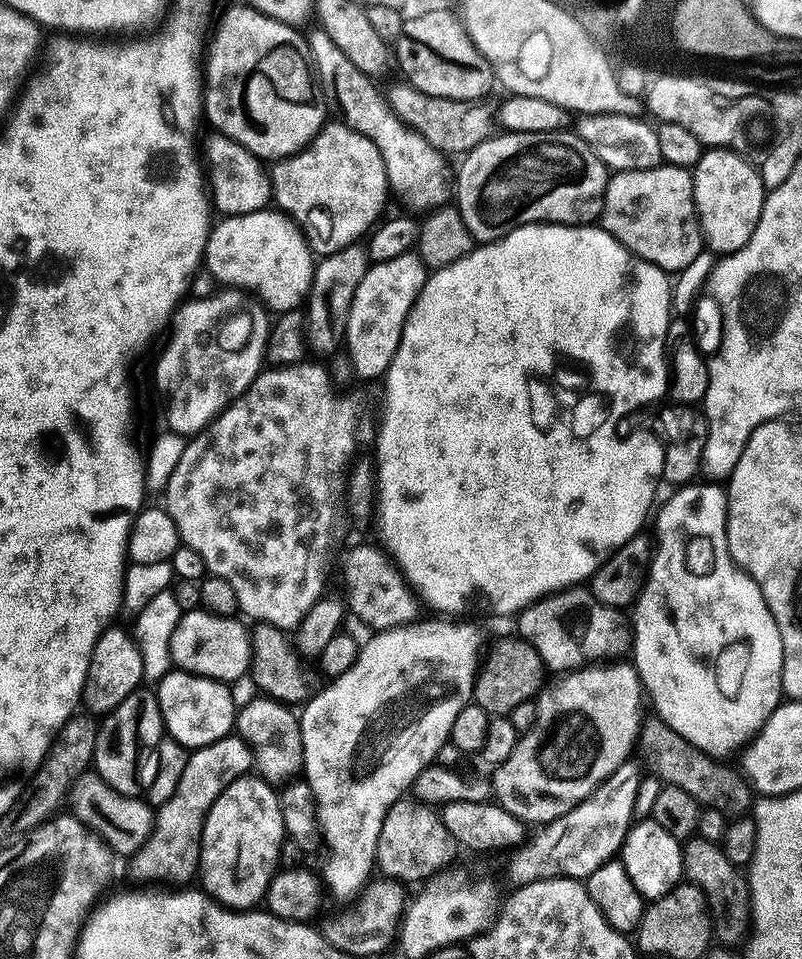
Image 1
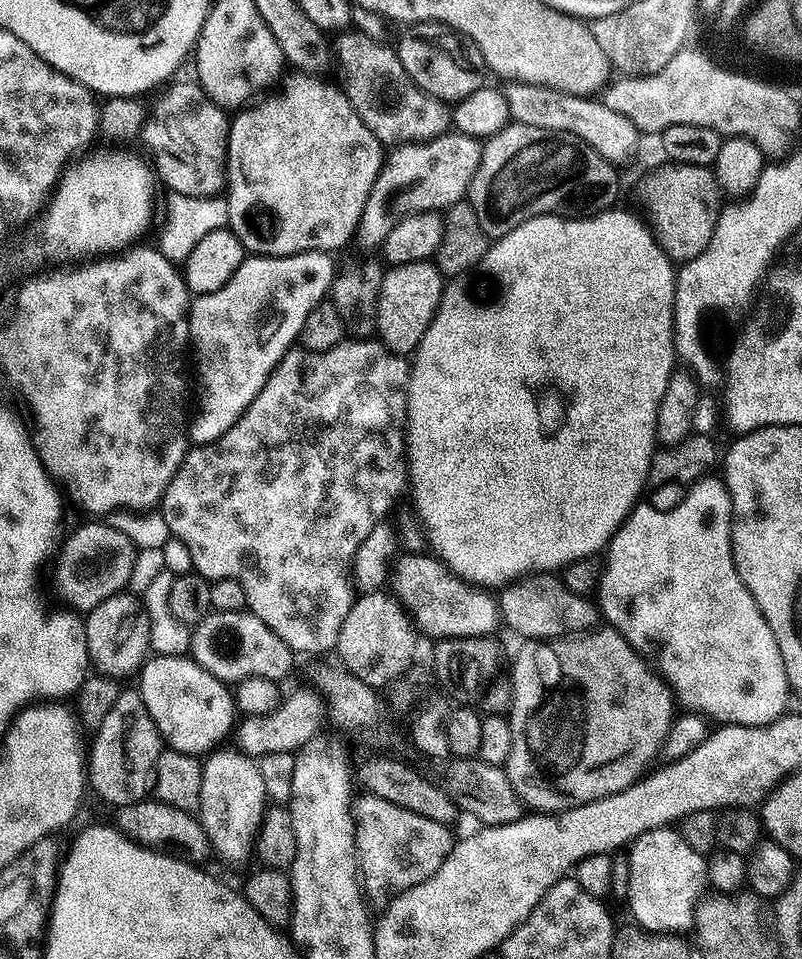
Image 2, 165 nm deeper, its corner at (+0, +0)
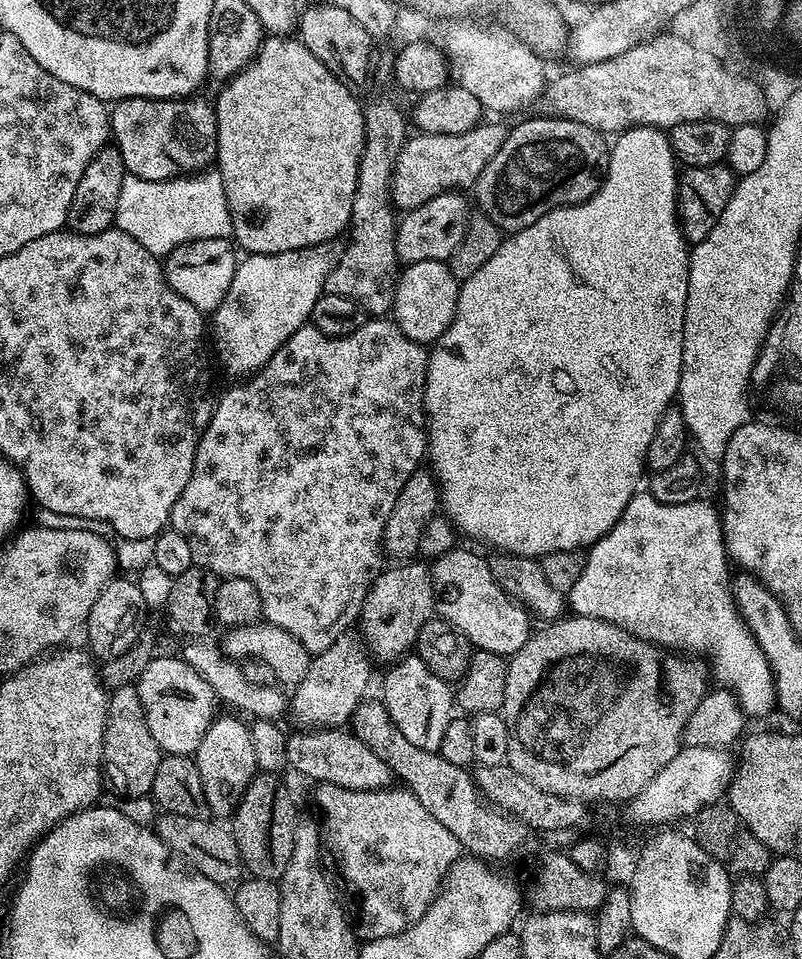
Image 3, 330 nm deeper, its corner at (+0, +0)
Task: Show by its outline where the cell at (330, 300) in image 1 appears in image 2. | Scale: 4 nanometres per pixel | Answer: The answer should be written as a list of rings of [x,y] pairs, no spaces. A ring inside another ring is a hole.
[[[445,134],[425,144],[402,144],[393,147],[384,157],[384,165],[380,168],[378,178],[370,190],[370,198],[366,198],[366,206],[362,210],[362,218],[356,227],[355,247],[383,249],[386,234],[415,212],[440,212],[450,204],[459,204],[468,195],[468,187],[474,178],[474,170],[478,170],[482,144],[477,137]]]

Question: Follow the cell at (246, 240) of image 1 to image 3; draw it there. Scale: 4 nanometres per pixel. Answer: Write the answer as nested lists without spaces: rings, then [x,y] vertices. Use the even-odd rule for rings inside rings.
[[[220,237],[190,241],[177,246],[166,256],[162,264],[164,276],[170,287],[182,294],[182,298],[186,298],[190,306],[194,306],[199,312],[212,314],[230,290],[231,279],[234,278],[238,263],[235,251],[237,249],[231,239]]]

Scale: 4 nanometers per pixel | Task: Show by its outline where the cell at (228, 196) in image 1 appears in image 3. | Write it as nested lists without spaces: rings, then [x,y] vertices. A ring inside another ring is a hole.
[[[131,96],[115,101],[110,108],[110,136],[114,147],[120,151],[127,174],[146,180],[168,180],[199,173],[207,169],[216,159],[218,126],[216,110],[211,103],[197,98],[155,100],[145,96]]]

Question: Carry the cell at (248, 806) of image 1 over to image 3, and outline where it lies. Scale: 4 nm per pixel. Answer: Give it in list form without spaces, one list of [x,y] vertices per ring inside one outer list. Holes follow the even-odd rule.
[[[220,714],[213,719],[212,725],[206,730],[202,742],[194,753],[198,774],[202,774],[202,790],[206,794],[209,813],[212,814],[235,812],[236,803],[258,771],[254,762],[254,746],[248,733],[249,725],[243,724],[240,721],[243,719],[239,715],[228,715],[232,716]]]

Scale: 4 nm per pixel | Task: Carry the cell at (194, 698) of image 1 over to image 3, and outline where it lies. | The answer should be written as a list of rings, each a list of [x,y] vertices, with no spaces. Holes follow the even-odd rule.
[[[160,654],[142,670],[138,687],[146,710],[146,726],[150,726],[150,734],[154,734],[154,742],[158,742],[161,753],[192,756],[218,712],[218,701],[210,682],[179,655]]]

